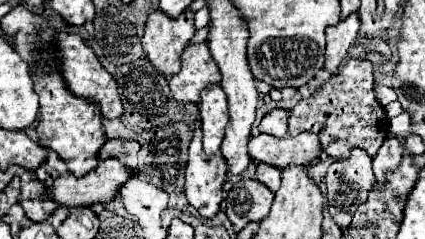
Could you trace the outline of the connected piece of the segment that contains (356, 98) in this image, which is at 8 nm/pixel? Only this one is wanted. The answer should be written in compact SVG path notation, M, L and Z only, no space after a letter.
M348 59L348 63L340 67L340 73L336 77L330 77L326 85L328 87L322 87L308 99L302 99L290 111L288 133L292 137L302 131L316 133L322 143L322 149L336 159L348 157L350 149L354 147L360 147L368 151L370 157L374 157L388 135L388 117L372 91L372 63L366 59Z

